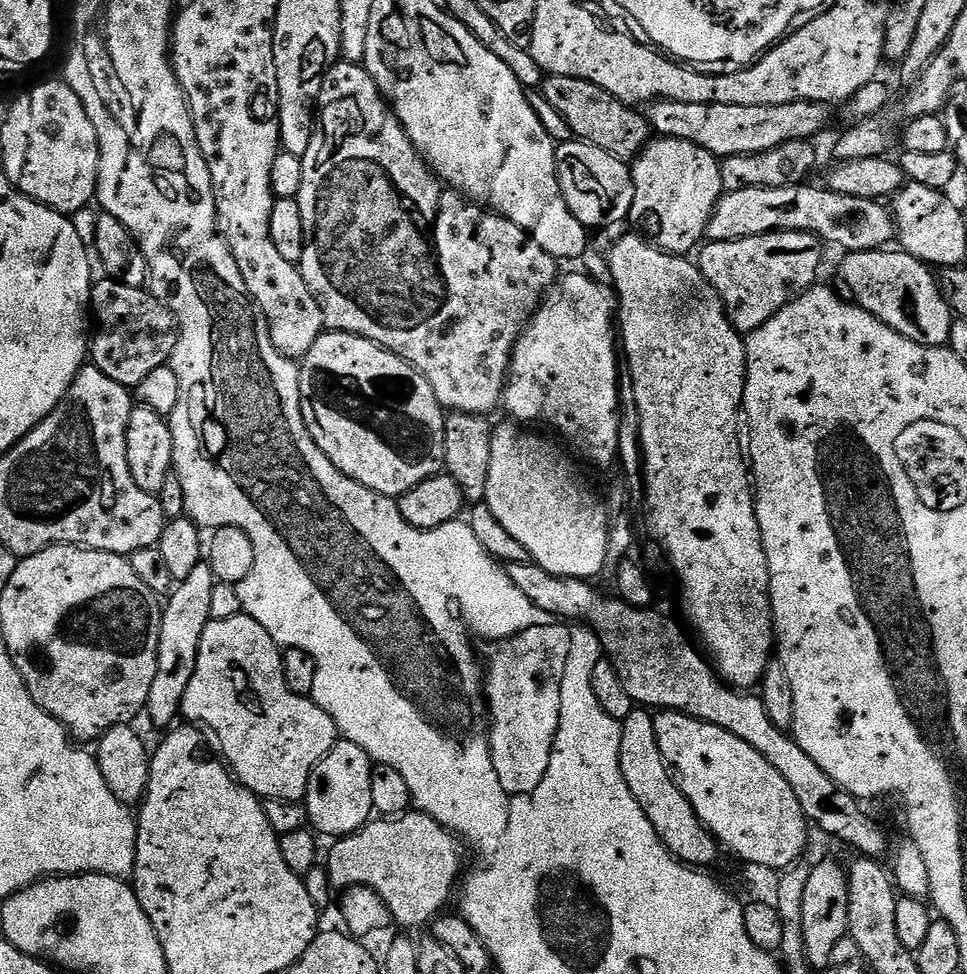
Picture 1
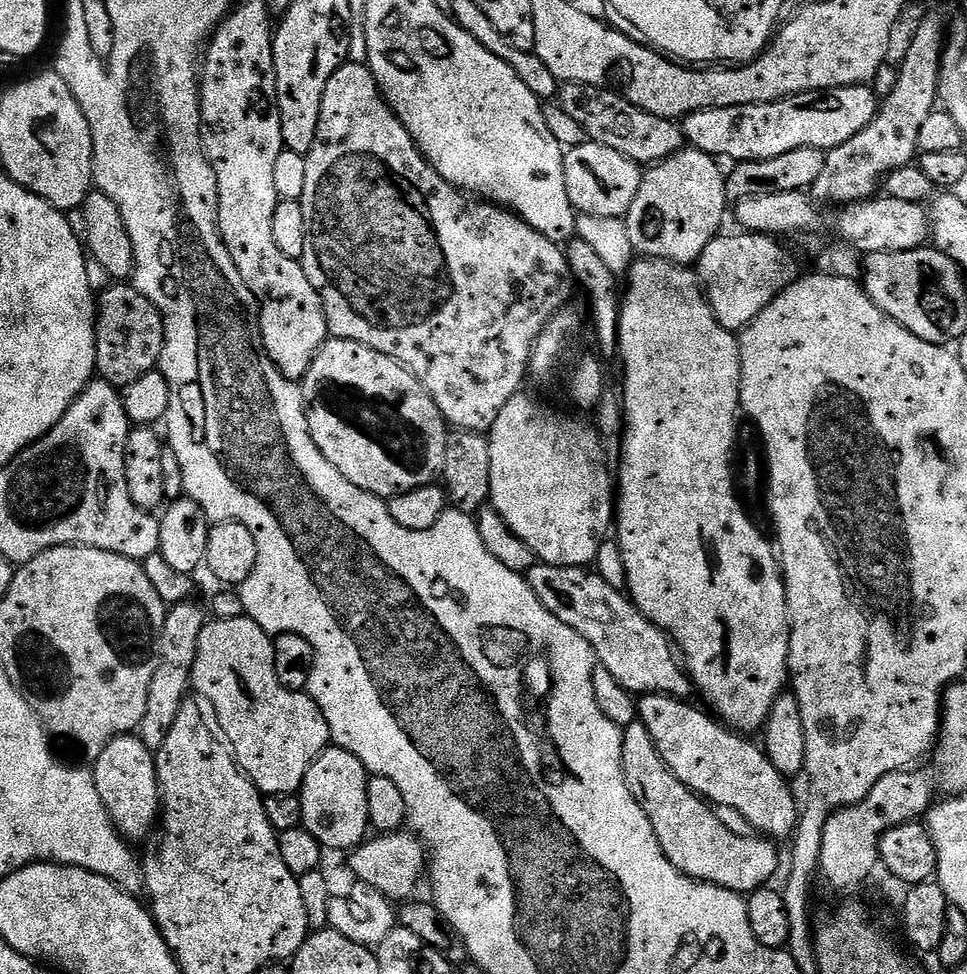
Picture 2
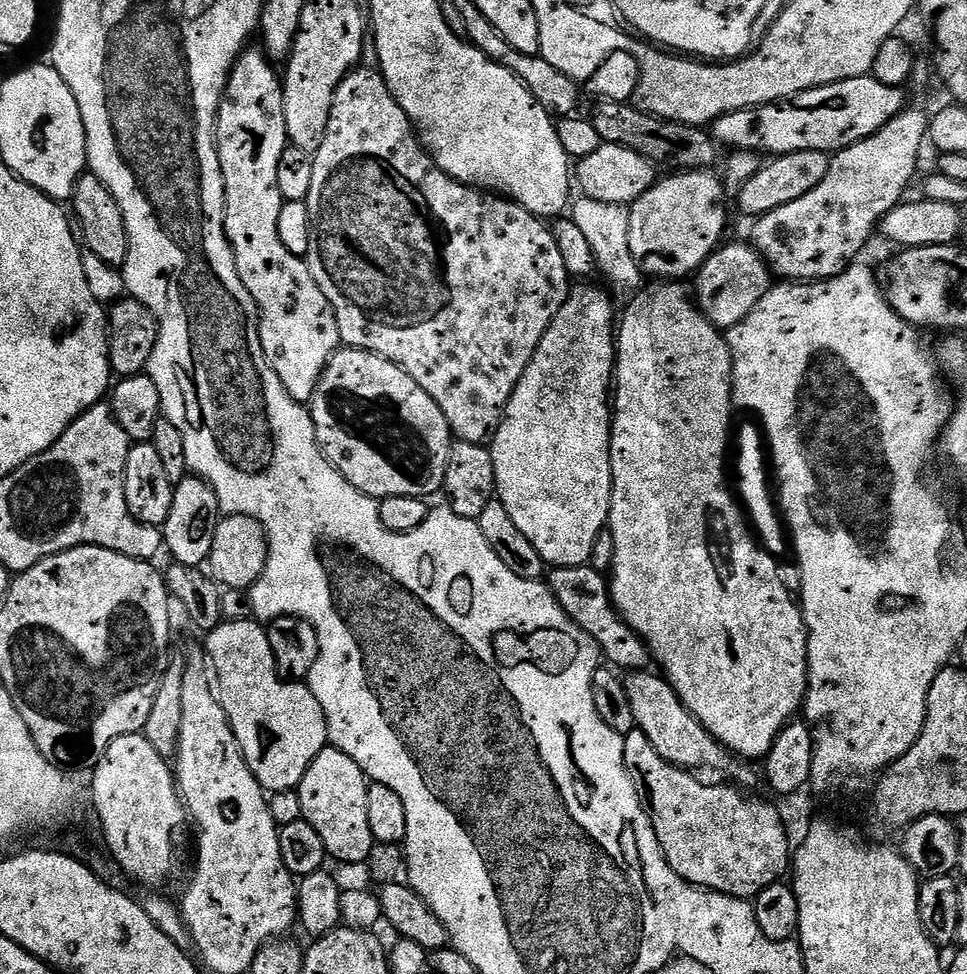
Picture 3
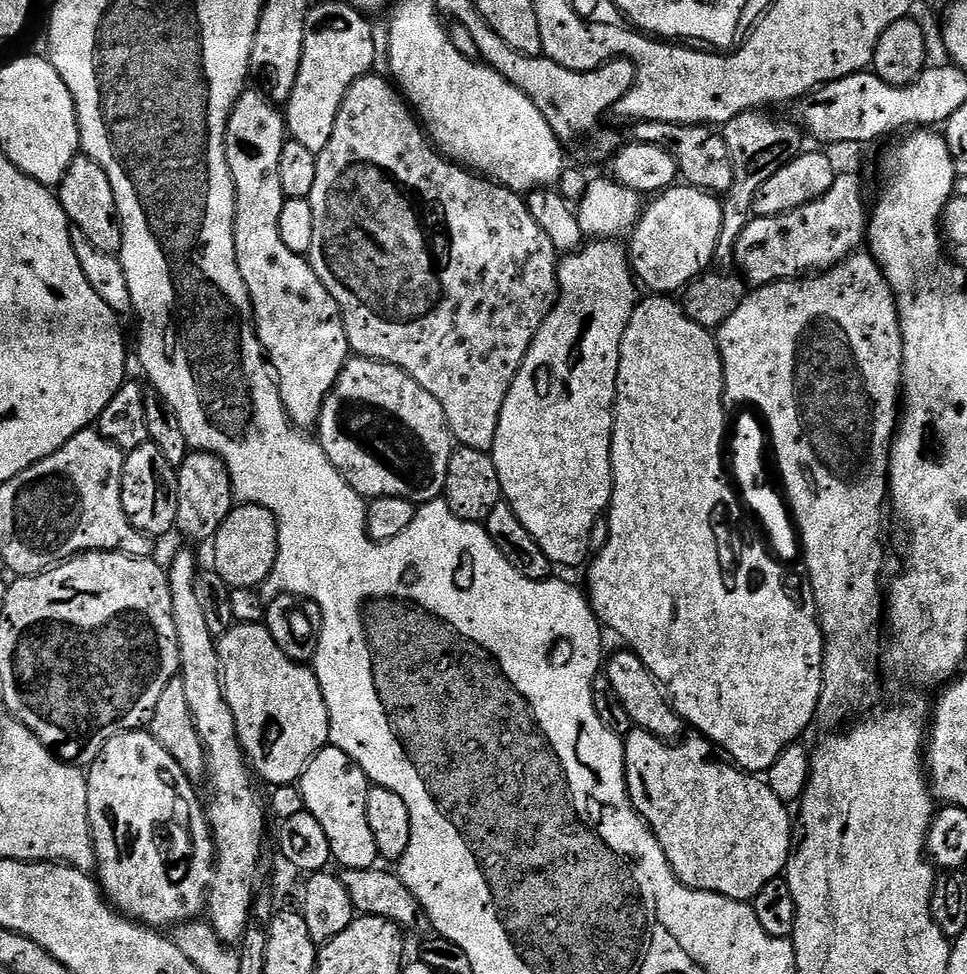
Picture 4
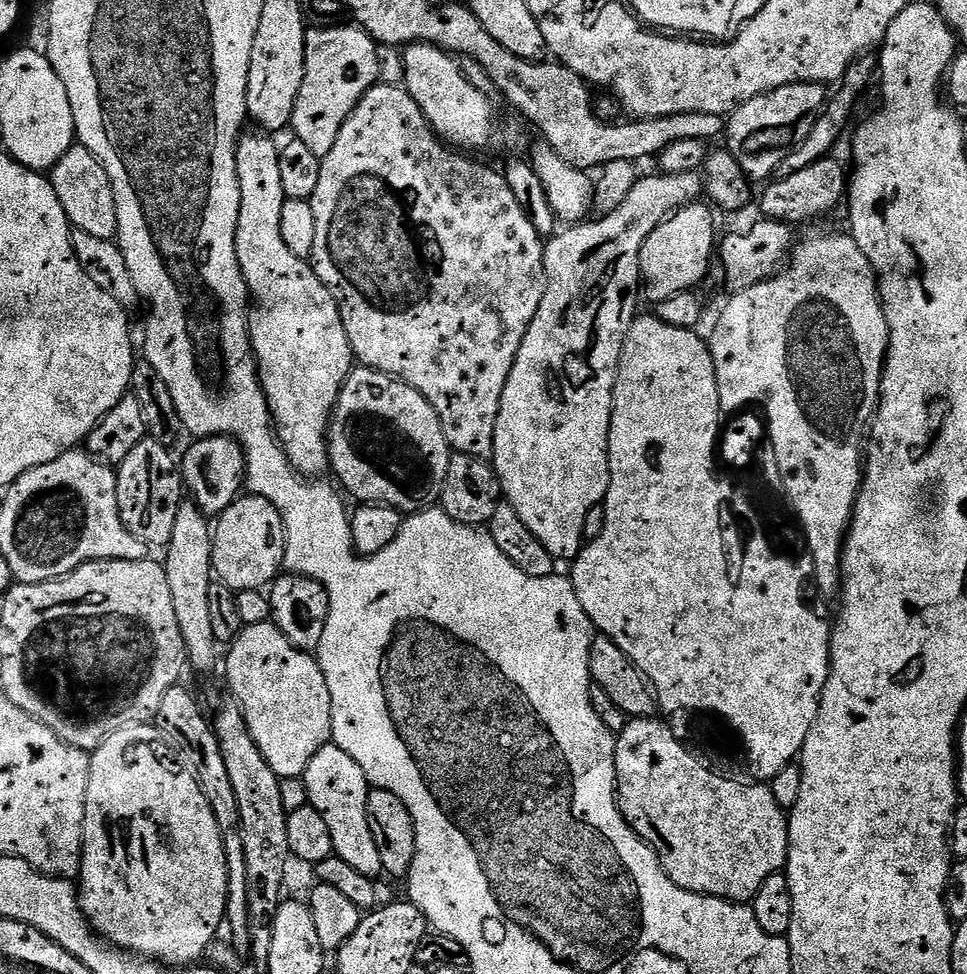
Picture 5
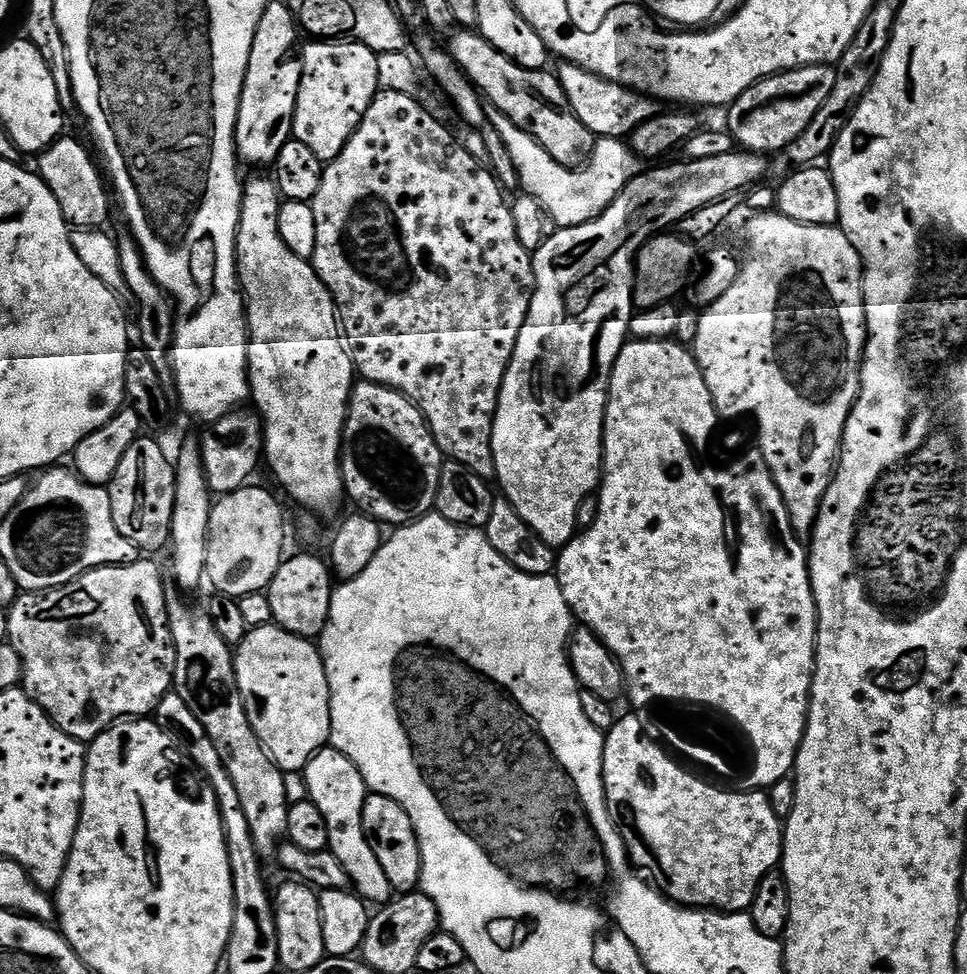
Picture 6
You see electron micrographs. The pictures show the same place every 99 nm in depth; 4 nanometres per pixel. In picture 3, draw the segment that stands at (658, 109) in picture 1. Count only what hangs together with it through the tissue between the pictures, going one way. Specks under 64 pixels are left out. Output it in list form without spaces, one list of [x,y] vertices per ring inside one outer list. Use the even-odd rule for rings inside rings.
[[[871,74],[850,78],[799,92],[789,100],[782,100],[775,104],[762,104],[758,108],[743,108],[737,112],[728,112],[712,121],[710,135],[717,145],[725,144],[728,150],[743,150],[757,154],[772,152],[768,154],[776,156],[785,156],[798,150],[818,150],[835,154],[854,142],[862,142],[862,138],[870,138],[870,134],[882,130],[882,126],[886,126],[886,122],[890,122],[890,118],[894,118],[906,106],[904,90],[900,86],[878,82]]]

